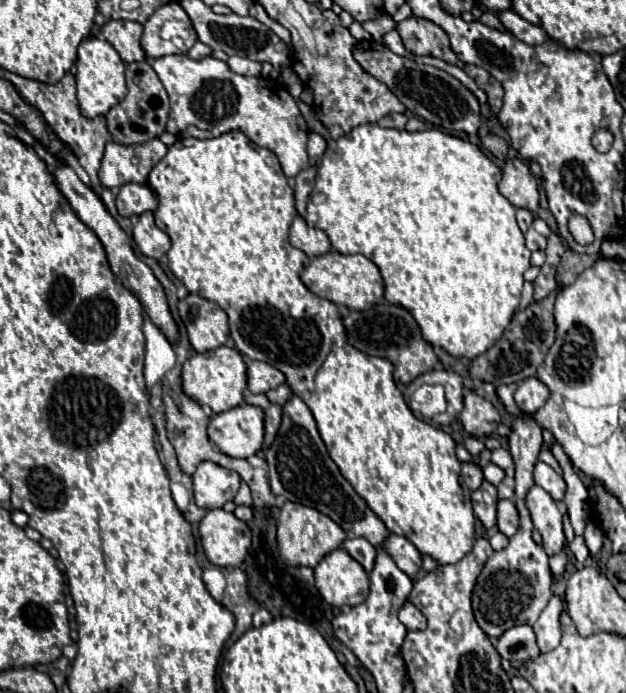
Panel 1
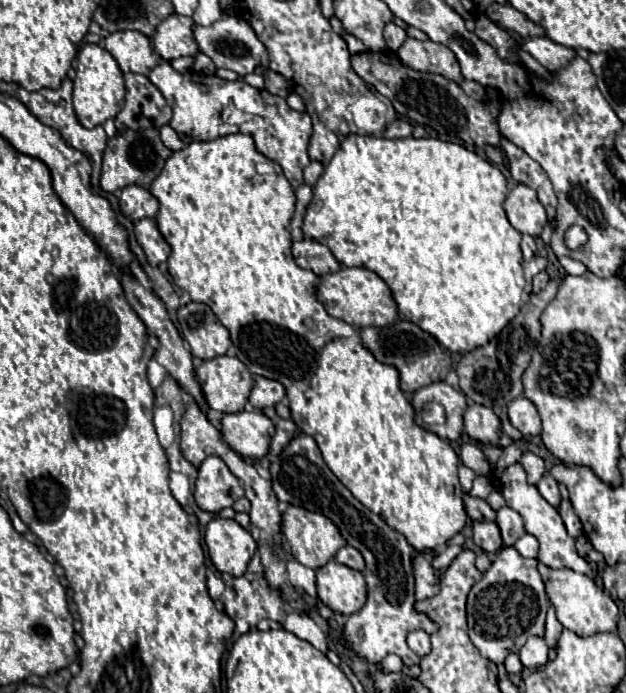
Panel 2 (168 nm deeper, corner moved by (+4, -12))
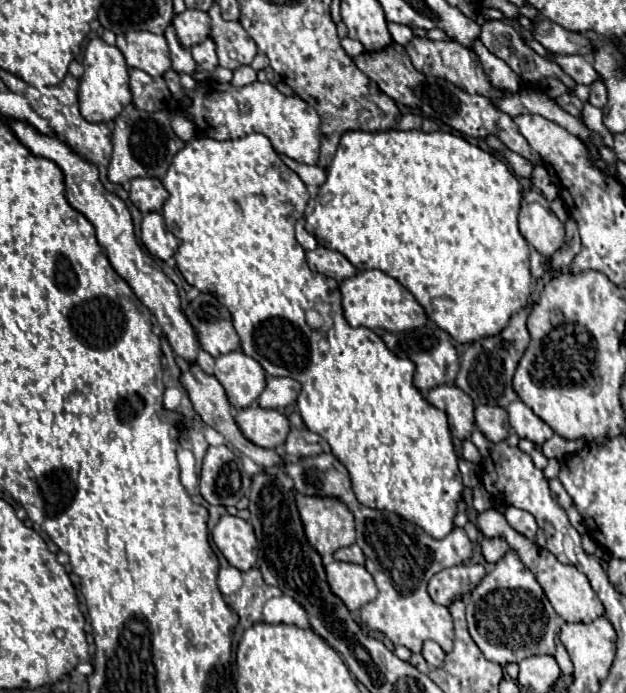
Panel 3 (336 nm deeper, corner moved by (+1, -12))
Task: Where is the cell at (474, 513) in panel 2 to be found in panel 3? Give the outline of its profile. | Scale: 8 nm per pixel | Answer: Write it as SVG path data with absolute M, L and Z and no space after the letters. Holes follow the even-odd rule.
M487 510L483 514L479 514L479 528L485 536L493 538L505 538L509 548L517 552L517 556L521 558L521 562L535 574L537 582L541 584L547 600L551 602L551 606L555 608L555 612L565 620L565 622L593 622L595 618L603 616L603 604L599 600L599 596L595 594L595 590L589 586L589 580L583 572L579 572L577 568L569 566L569 564L561 564L547 548L541 548L535 540L529 540L525 536L521 536L519 532L515 532L505 516L499 510Z

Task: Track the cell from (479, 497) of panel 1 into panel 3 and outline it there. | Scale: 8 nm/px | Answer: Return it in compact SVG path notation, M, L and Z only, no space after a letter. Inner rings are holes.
M483 538L481 550L483 550L485 560L495 564L497 560L501 560L501 556L505 556L509 552L509 544L503 538Z

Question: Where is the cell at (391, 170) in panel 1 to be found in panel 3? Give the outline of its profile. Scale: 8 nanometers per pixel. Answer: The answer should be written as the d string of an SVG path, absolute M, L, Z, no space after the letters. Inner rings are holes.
M349 130L345 136L341 136L339 148L333 156L333 162L327 170L327 180L319 188L321 192L315 198L315 210L307 216L305 228L309 234L317 238L317 242L325 248L341 252L355 268L379 268L385 274L399 280L427 310L427 318L447 330L453 340L465 344L475 342L485 336L495 336L501 332L511 314L521 312L529 298L531 298L531 272L529 272L529 244L521 236L517 228L517 214L521 208L521 184L519 180L509 172L507 164L501 162L491 152L485 152L473 144L469 144L465 138L449 134L449 132L421 132L421 130L385 130L385 132L365 132L365 130Z

